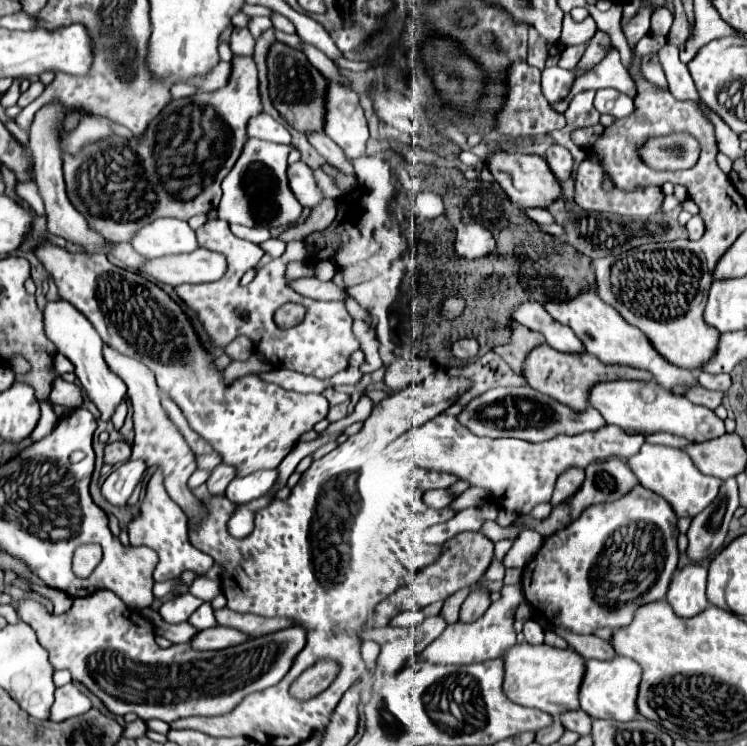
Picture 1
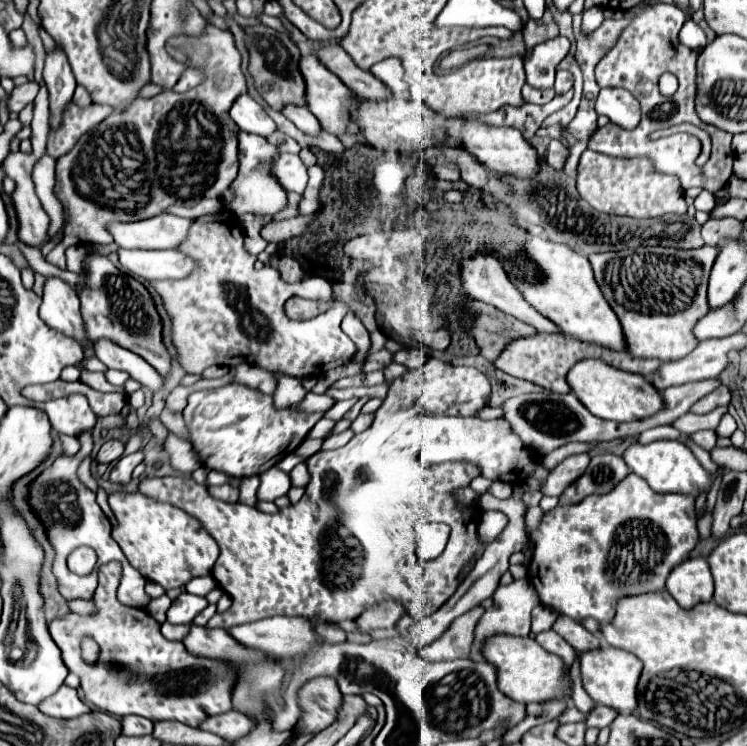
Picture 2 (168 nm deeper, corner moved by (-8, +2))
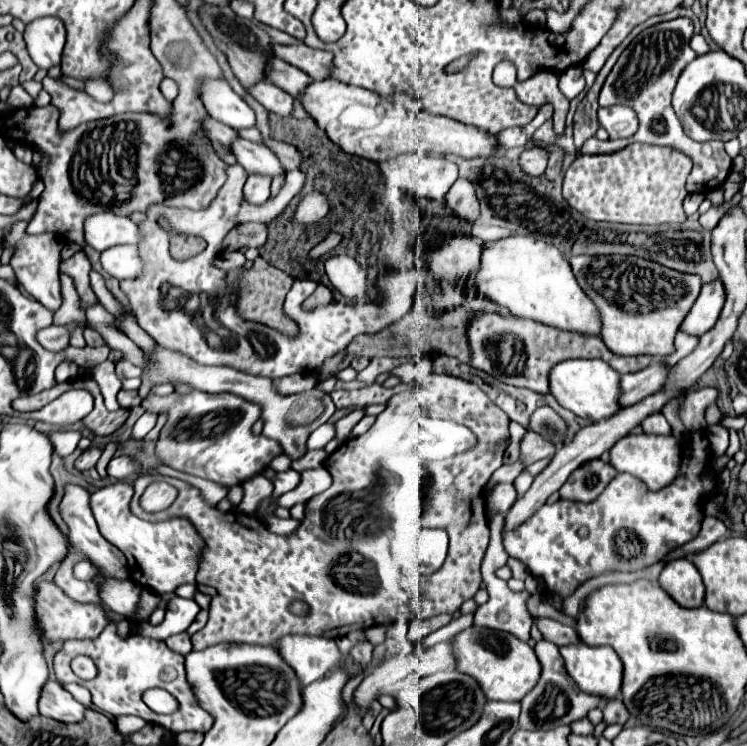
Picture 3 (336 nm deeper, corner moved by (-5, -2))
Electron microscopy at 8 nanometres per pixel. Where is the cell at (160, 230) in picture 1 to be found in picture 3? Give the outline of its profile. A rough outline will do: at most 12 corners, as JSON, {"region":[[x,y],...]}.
{"region":[[100,212],[84,220],[84,240],[102,252],[138,244],[130,218]]}

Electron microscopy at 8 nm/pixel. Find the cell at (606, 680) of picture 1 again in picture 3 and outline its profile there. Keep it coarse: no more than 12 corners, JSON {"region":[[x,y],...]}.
{"region":[[610,646],[560,648],[582,692],[612,700],[622,664]]}

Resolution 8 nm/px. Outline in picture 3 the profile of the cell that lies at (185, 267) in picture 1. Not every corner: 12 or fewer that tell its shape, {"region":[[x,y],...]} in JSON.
{"region":[[134,244],[104,250],[100,262],[118,280],[140,276]]}

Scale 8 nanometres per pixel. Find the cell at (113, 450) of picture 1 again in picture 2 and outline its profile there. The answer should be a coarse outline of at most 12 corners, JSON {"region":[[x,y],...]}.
{"region":[[109,440],[97,452],[99,462],[115,462],[123,456],[125,444]]}

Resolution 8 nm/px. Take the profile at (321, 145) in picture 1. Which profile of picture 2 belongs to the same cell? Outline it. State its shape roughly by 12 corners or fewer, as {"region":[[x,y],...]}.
{"region":[[307,108],[283,114],[305,134],[319,134],[319,120]]}

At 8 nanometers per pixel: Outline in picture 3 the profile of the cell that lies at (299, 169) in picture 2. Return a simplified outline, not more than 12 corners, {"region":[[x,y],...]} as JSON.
{"region":[[230,144],[248,174],[284,176],[280,160],[262,144]]}

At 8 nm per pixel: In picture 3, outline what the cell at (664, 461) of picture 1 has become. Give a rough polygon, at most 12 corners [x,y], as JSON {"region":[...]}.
{"region":[[646,432],[608,450],[618,472],[660,490],[676,478],[682,448]]}

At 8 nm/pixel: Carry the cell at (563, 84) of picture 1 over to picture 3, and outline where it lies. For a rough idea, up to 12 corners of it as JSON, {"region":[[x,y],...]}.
{"region":[[582,66],[560,76],[560,92],[568,100],[584,90]]}

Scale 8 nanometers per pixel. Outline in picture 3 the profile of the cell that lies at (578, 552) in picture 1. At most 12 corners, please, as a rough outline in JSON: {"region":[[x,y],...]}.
{"region":[[704,430],[672,484],[618,474],[594,502],[544,504],[510,558],[570,596],[698,536],[716,488]]}

